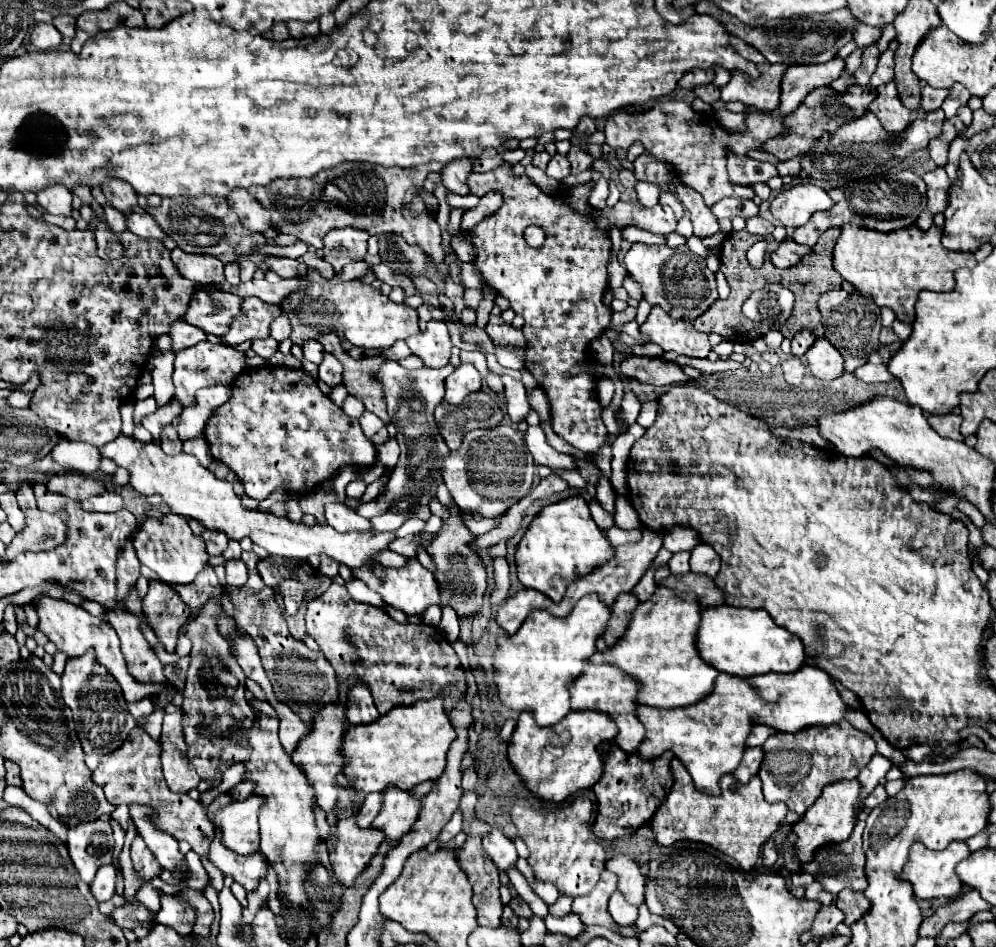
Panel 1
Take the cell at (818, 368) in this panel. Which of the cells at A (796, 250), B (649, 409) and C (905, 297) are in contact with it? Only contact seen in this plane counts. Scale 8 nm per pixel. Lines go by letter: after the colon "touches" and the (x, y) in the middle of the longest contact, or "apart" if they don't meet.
A: apart
B: apart
C: apart

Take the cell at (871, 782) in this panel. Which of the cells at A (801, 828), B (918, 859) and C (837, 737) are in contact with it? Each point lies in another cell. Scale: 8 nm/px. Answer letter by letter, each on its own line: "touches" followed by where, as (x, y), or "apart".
A: touches (861, 787)
B: apart
C: touches (867, 763)

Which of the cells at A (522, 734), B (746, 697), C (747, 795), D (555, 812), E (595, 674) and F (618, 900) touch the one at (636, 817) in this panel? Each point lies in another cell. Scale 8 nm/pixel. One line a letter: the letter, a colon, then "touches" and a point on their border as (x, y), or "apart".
A: touches (601, 770)
B: touches (656, 756)
C: touches (669, 789)
D: touches (594, 821)
E: touches (623, 749)
F: apart

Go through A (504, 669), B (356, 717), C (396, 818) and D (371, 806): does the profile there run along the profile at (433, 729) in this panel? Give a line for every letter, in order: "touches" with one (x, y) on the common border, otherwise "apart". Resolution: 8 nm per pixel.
A: apart
B: touches (365, 723)
C: touches (397, 786)
D: touches (373, 791)

